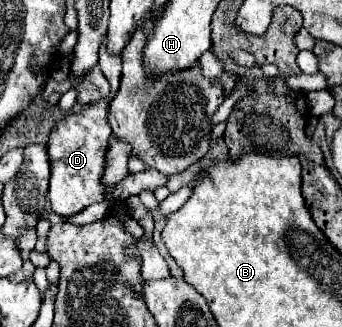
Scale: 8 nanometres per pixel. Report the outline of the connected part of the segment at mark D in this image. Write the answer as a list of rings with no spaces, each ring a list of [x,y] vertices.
[[[105,40],[101,42],[101,52],[99,52],[99,66],[105,74],[105,78],[111,84],[111,92],[105,100],[93,102],[87,108],[81,108],[79,112],[65,114],[63,120],[59,120],[49,134],[47,142],[47,152],[51,160],[51,178],[49,178],[49,202],[55,214],[67,218],[75,212],[81,212],[83,208],[103,202],[103,192],[111,190],[105,188],[99,180],[105,172],[105,152],[109,148],[109,138],[111,138],[111,128],[107,124],[107,108],[113,96],[119,90],[119,80],[121,80],[121,56],[109,56],[109,50],[105,48]]]

